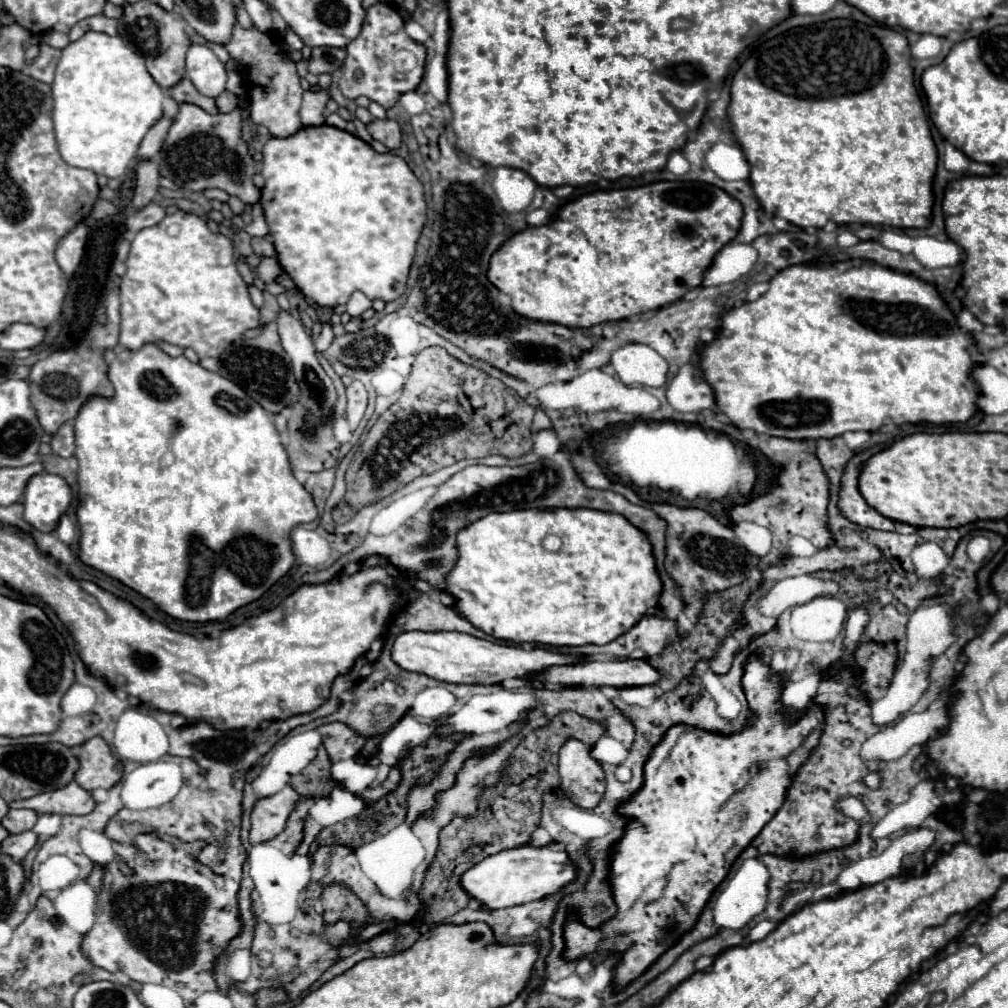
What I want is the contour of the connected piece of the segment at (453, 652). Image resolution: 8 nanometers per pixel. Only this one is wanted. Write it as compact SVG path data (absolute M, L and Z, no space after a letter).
M404 631L394 639L392 659L402 669L412 673L422 673L446 683L476 683L476 685L496 685L512 677L528 677L540 673L552 665L568 665L580 661L580 657L552 653L540 647L508 647L486 639L478 639L466 633L424 633L424 631Z

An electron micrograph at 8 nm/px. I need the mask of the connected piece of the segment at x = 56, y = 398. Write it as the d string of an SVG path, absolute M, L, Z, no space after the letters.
M88 347L62 349L58 353L50 353L46 359L40 359L28 375L28 385L32 391L32 409L36 411L38 423L48 435L54 435L64 421L74 419L90 395L110 397L114 393L112 383L106 377L106 363L102 361L102 353Z

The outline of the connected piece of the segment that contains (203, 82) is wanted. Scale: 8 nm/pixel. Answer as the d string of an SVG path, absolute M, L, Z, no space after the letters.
M190 45L186 53L186 77L206 97L218 97L226 89L224 63L206 45Z

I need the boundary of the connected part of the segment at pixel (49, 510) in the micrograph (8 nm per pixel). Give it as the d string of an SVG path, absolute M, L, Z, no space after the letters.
M50 473L34 475L24 491L24 519L38 531L50 533L72 503L68 483Z

